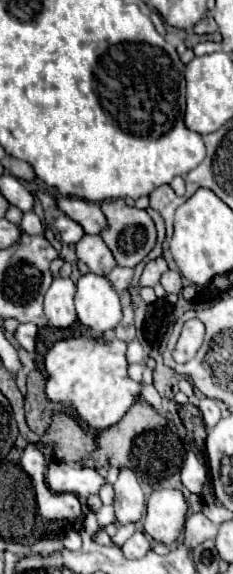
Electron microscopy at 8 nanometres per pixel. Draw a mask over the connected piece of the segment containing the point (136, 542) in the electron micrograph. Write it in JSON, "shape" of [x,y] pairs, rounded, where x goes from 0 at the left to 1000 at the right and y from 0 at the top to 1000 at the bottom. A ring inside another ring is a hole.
{"shape":[[[584,927],[532,951],[524,951],[524,962],[541,972],[609,972],[627,969],[627,962],[644,958],[644,944],[635,937],[618,934],[618,927]]]}

